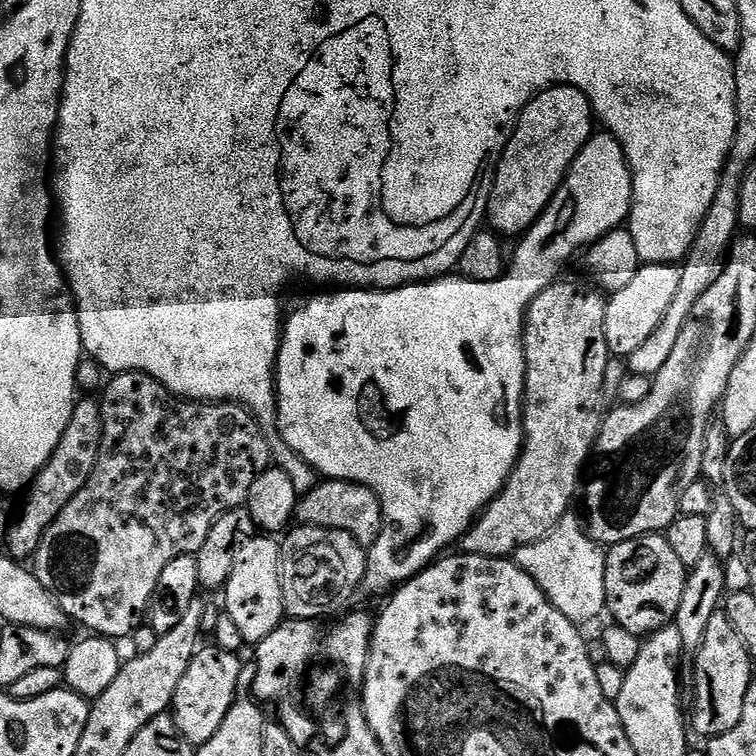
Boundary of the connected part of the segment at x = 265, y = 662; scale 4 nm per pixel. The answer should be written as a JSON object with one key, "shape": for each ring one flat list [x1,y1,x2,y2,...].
{"shape":[[285,618,254,648,257,677,254,678,251,695,261,705,268,708,270,706,276,711,275,723,280,724,282,730,286,730,286,734,290,734,290,738,294,738,294,742,301,746,307,746,311,742,312,736,308,732,316,732,318,724,304,716,296,716,296,700,292,697,292,687,300,680,300,667,312,656,312,647,316,644,316,627,318,624,315,620]]}

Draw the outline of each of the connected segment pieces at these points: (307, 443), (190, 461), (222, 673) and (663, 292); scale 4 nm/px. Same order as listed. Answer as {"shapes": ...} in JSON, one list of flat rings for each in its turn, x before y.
{"shapes":[[[594,134,586,142,586,146,578,154,578,158,573,162,571,171,568,172,568,177,565,180,563,187,556,192,555,199,552,200,547,211,543,213,532,224,527,232,519,237,518,243,520,245,516,248,516,257,511,257,510,263,507,265,506,274,498,277,494,282,478,282,477,280,465,280,459,274,449,274,443,278,437,278,427,282,418,284,404,284,401,288,390,288,387,290,369,290,366,288,354,288,351,290,332,290,329,296,312,296,305,302,301,308,296,308,292,313,287,313,286,319,282,324,282,335,280,338,280,352,276,356,276,432,284,439,284,444,290,450,294,450,298,455,305,460,306,463,314,469,321,477,330,480,349,480,355,484,361,484,369,488,372,493,380,499,382,506,382,514,384,515,384,525,378,534,378,538,374,542,372,548,367,549,366,555,368,561,366,562,366,570,364,571,365,589,369,588,372,592,384,592,388,594,393,591,397,586,404,583,406,580,411,580,419,572,424,571,429,564,433,563,445,550,457,543,460,537,476,523,477,516,487,508,489,502,500,493,504,488,504,483,510,478,510,474,514,470,516,461,520,459,520,450,524,446,524,313,528,311,531,306,532,300,538,298,538,294,542,294,542,290,546,290,551,284,557,283,561,279,560,271,575,258,576,255,583,253,592,245,599,242,608,232,619,229,621,225,627,221,628,217,632,215,632,169,628,166,628,159,624,153,624,147,616,140,616,137,611,134]],[[122,372,113,375,109,380,112,381,105,386,104,396,102,395,100,400,104,429,102,450,98,454,94,474,90,474,86,486,82,486,82,490,74,494,66,510,62,510,62,514,58,514,56,521,48,528,40,543,40,549,35,554,34,568,40,579,58,597,62,610,71,621,77,620,82,627,88,628,84,630,97,636,121,638,120,636,130,635,135,630,136,623,139,620,141,623,142,617,147,613,154,590,158,586,158,578,162,578,162,570,166,570,166,562,170,562,176,556,190,556,196,553,202,542,206,542,206,534,210,534,214,522,222,513,247,505,250,486,254,486,261,472,270,467,272,448,268,445,268,436,264,429,243,404,185,400,141,372]],[[215,646,201,647,192,657,190,666,186,666,186,674,182,674,182,682,178,682,178,690,174,690,170,715,174,726,194,746,209,742,218,732,218,728,226,719,227,711,235,703,238,695,238,674,242,663,235,652,227,652]],[[644,264,628,286,611,293,606,310,606,342,613,357,627,358,658,330,677,293,680,271,670,264]]]}

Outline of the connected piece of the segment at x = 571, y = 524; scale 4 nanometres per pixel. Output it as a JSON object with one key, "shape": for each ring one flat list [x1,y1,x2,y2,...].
{"shape":[[569,514,561,518,538,542,522,546,514,553,514,563,546,594,546,598,570,622,585,626,606,612,606,552,587,534,581,517]]}

